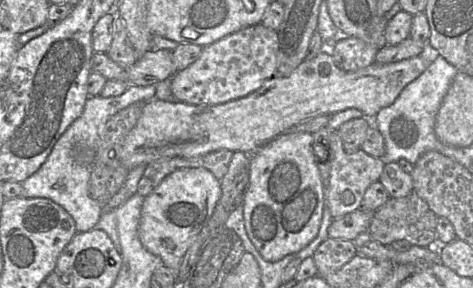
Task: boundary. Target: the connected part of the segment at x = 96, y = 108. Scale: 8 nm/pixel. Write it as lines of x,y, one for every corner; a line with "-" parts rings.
156,84
151,86
128,85
127,90
120,96
103,98
100,95
88,97
86,100
82,114
67,128
62,136
55,143
52,151
42,166
29,178
21,182
23,192
22,197
25,198
47,198
62,206
74,219
76,231
78,233
87,232
95,228
97,222
103,213
102,206
91,198
89,194
89,180
91,172
91,164
83,164
76,157
79,148
90,148
94,151
94,159
96,149
99,145
99,128
104,125
108,119
136,102
148,102
155,99

